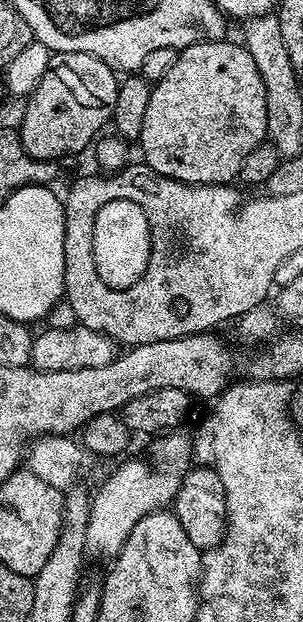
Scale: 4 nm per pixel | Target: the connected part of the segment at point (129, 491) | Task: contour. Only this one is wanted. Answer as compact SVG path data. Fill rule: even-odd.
M160 434L151 442L152 444L152 468L144 460L125 459L120 469L105 482L100 488L100 493L92 496L92 509L90 510L90 522L88 523L88 548L96 551L100 556L114 558L122 550L126 538L130 538L130 530L142 522L142 518L167 509L178 494L178 486L184 480L184 473L193 467L192 440L188 436L176 436L178 434Z

